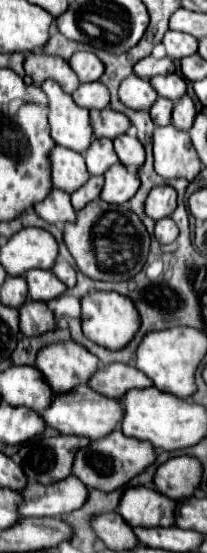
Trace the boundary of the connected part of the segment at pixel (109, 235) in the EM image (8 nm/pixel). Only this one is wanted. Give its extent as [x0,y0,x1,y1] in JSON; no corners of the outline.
[65,200,151,282]

